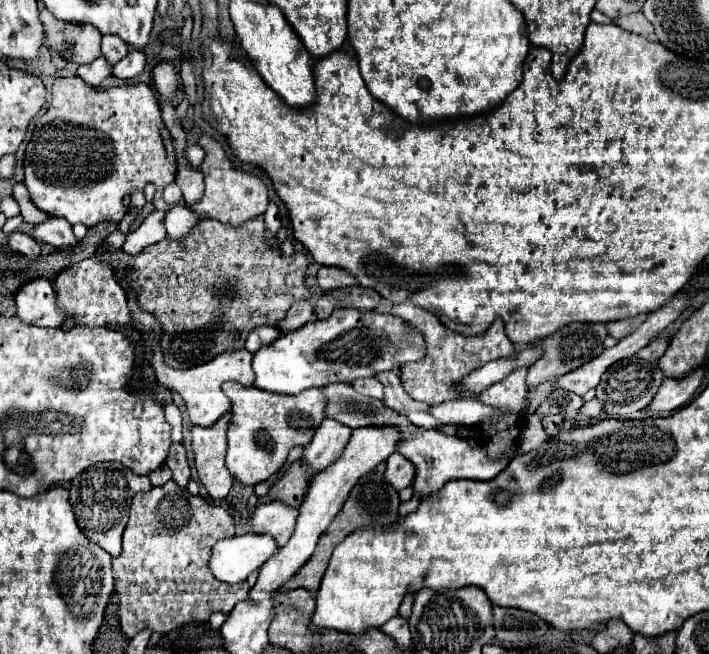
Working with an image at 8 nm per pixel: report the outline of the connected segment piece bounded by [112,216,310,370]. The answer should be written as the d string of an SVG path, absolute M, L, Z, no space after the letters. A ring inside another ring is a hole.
M258 216L258 218L252 218L248 222L244 222L242 226L238 228L232 228L232 226L226 226L226 224L220 224L220 222L214 222L214 220L202 220L186 238L182 240L172 240L172 238L164 238L160 240L158 244L154 246L148 246L146 250L142 250L138 256L126 256L122 250L112 250L112 256L120 262L120 268L118 268L118 276L126 276L126 282L130 282L136 290L138 290L138 304L140 306L146 306L146 310L150 310L152 314L156 314L156 318L162 322L162 340L160 340L160 346L164 350L164 360L168 366L172 368L192 368L192 366L198 366L202 362L208 362L210 358L222 354L224 350L238 350L238 348L244 348L244 342L248 338L248 334L256 328L256 326L278 326L278 322L282 322L286 318L286 312L290 310L290 306L296 302L296 300L308 300L310 298L310 292L306 290L304 286L304 280L306 280L306 268L308 268L308 260L302 252L294 252L292 256L282 256L280 250L278 250L278 244L274 248L268 248L266 242L264 242L264 218ZM220 288L242 288L242 296L224 296L220 294L218 290Z

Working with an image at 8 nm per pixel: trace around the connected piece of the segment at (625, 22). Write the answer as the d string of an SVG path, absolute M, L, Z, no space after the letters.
M638 12L638 14L630 14L630 16L626 16L626 18L620 18L616 24L622 26L624 30L628 30L628 32L640 34L640 36L644 36L644 38L656 42L654 28L652 28L652 24L646 20L646 16L644 16L642 12Z

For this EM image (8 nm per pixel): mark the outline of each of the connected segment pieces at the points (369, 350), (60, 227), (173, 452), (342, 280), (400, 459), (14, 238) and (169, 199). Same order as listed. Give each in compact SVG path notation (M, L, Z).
M354 308L334 310L328 320L306 322L294 332L282 334L272 346L254 354L256 388L276 394L300 394L308 388L324 388L334 382L352 384L356 378L370 378L384 370L398 370L402 364L426 356L424 336L408 326L406 320L380 314L376 310L360 312Z
M50 218L50 220L34 226L32 236L36 240L42 240L42 242L52 244L56 248L68 248L68 246L76 246L80 242L74 236L72 226L64 218Z
M174 442L170 446L170 454L166 458L166 466L172 470L172 480L176 480L176 484L180 486L188 486L190 480L190 466L188 466L188 458L186 458L186 450L180 442Z
M322 266L318 270L316 278L318 278L318 286L320 286L322 292L330 292L330 290L336 290L336 288L358 284L358 280L354 280L346 270L332 268L332 266Z
M392 454L388 458L388 468L386 468L386 478L390 478L390 484L396 488L396 490L402 490L402 488L408 488L414 484L414 478L416 478L416 468L414 464L404 458L402 454Z
M12 232L10 234L10 248L18 254L24 254L28 258L38 258L40 256L40 244L30 236L30 234L24 234L24 232Z
M170 184L170 186L164 188L164 202L166 202L168 206L174 206L174 204L182 202L182 192L178 190L176 184Z

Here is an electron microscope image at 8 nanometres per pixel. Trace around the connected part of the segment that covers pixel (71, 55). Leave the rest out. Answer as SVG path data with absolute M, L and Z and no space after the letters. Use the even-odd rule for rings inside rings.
M40 8L40 22L44 24L44 44L64 60L90 64L100 56L102 34L94 26L62 22L46 8Z

